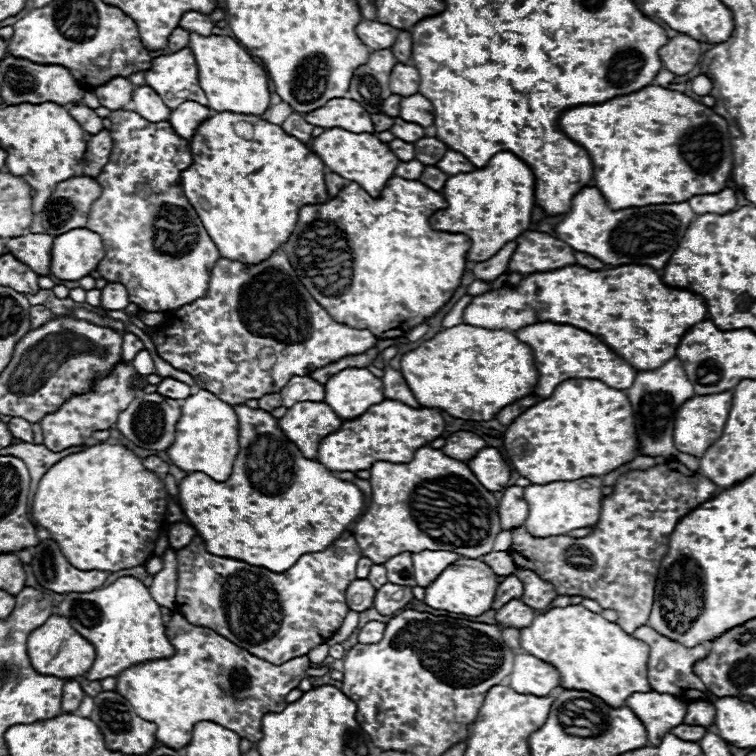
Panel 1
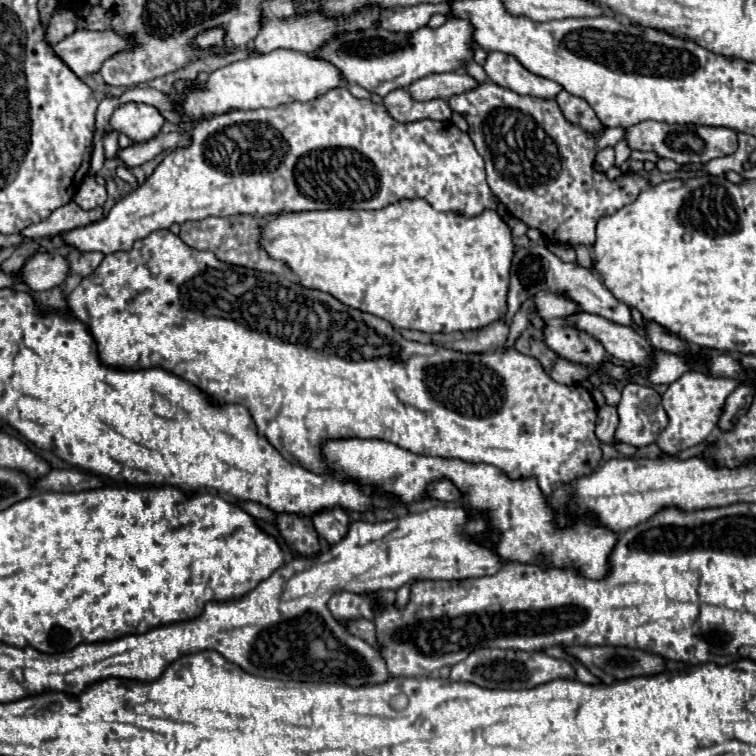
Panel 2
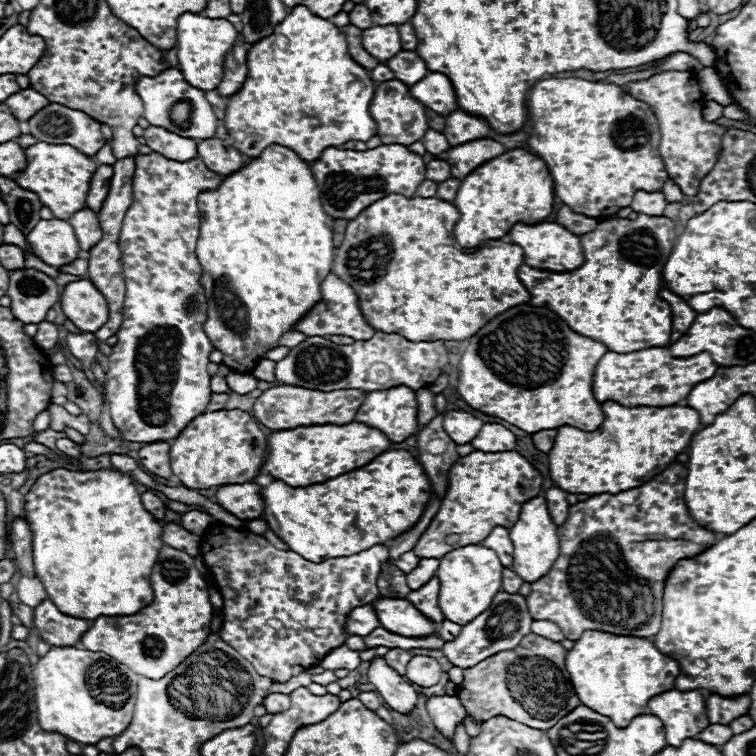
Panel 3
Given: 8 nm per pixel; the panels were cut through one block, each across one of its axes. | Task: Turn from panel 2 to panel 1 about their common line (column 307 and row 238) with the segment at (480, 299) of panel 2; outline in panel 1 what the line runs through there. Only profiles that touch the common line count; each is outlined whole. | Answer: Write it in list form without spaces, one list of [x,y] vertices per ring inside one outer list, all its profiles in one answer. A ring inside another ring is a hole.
[[[218,112],[198,126],[196,134],[190,138],[190,148],[192,164],[180,174],[184,196],[200,216],[220,256],[228,260],[238,260],[244,264],[258,264],[266,260],[280,246],[278,242],[288,240],[302,206],[328,200],[324,162],[306,144],[294,136],[288,136],[280,126],[270,124],[260,116]]]

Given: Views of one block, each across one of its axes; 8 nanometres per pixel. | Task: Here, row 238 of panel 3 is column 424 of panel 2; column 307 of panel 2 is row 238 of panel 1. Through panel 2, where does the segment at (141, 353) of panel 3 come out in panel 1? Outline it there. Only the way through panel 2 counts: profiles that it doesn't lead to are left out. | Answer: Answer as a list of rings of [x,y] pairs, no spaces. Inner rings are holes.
[[[114,110],[108,118],[112,122],[112,154],[96,176],[104,192],[92,204],[86,224],[104,236],[106,254],[96,270],[108,282],[122,282],[130,302],[140,310],[176,310],[206,296],[210,272],[220,258],[216,244],[182,192],[180,172],[192,164],[190,142],[176,136],[166,120],[148,122],[132,110]]]

